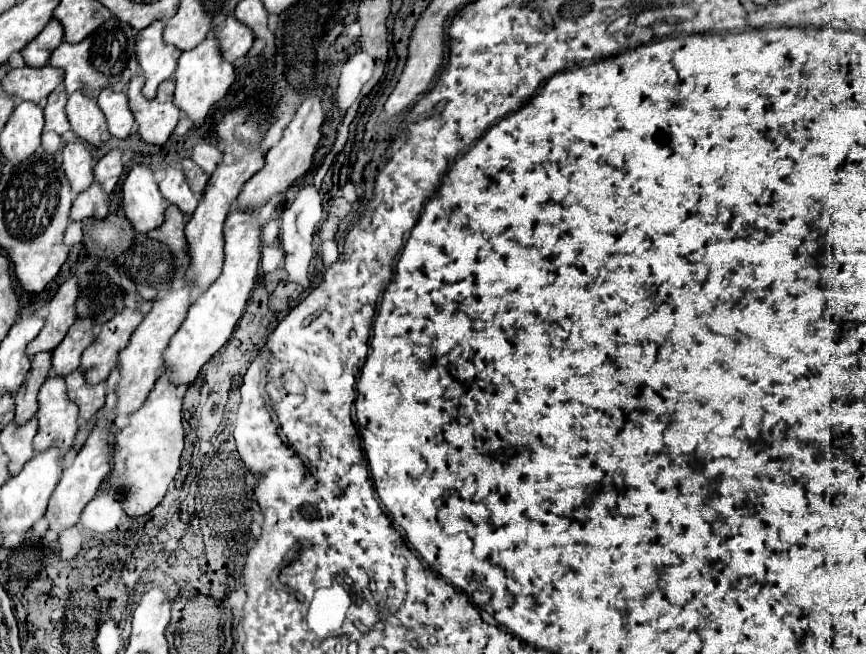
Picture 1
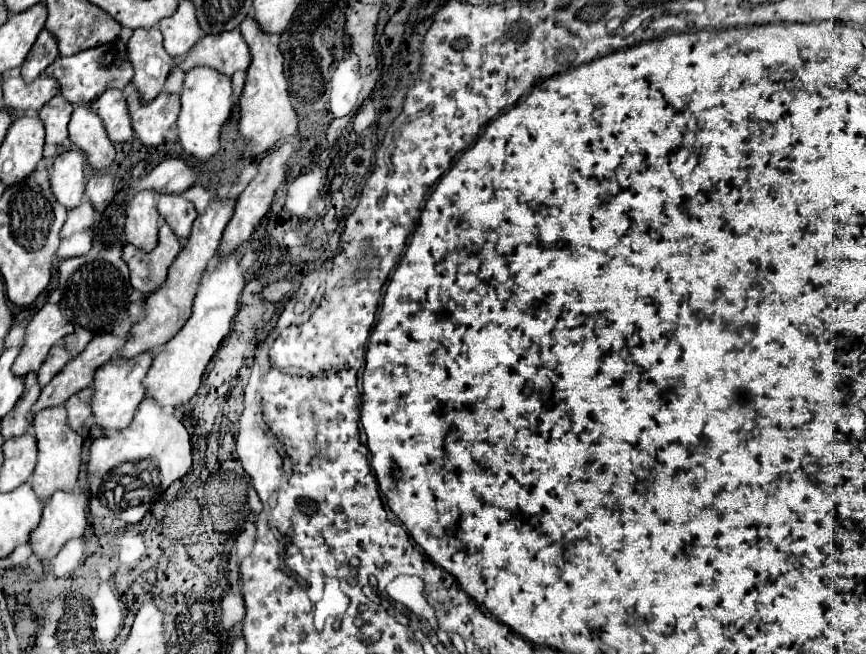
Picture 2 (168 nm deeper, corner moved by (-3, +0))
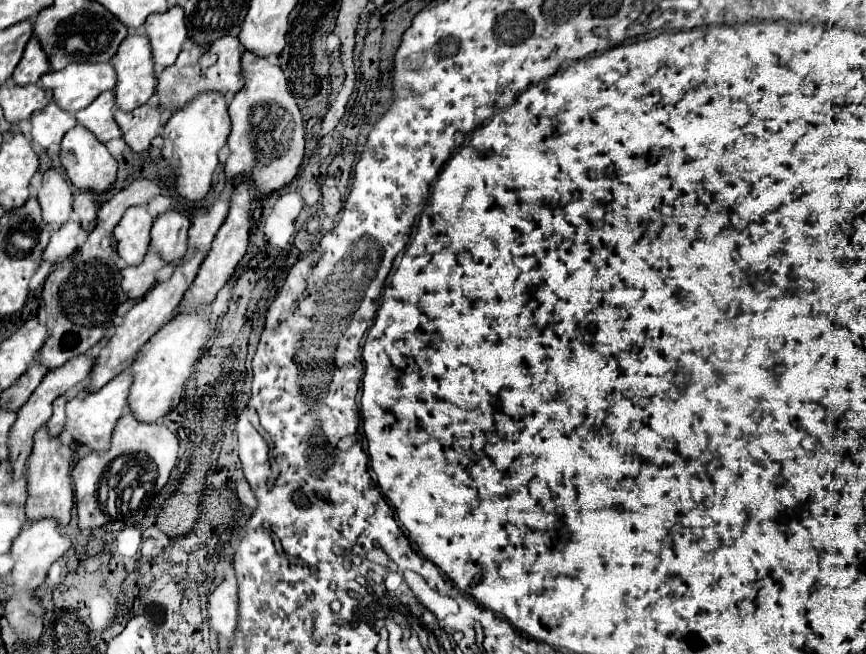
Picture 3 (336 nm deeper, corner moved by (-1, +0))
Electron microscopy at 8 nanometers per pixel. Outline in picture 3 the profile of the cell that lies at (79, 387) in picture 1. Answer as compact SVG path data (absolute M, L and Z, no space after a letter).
M59 397L55 403L53 403L53 417L47 421L47 431L51 437L57 437L61 431L63 431L63 425L65 425L65 397Z

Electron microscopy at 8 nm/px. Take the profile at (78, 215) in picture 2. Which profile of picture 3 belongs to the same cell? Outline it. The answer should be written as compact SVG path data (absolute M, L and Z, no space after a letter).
M69 219L65 225L61 225L49 239L49 245L43 251L43 261L47 263L61 263L63 259L71 257L77 251L77 237L79 237L81 229L79 223L75 219Z

